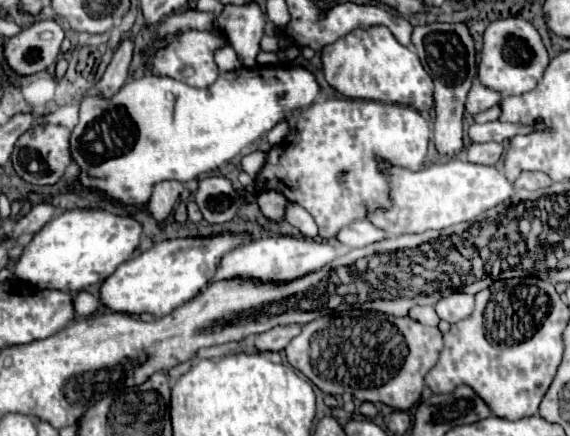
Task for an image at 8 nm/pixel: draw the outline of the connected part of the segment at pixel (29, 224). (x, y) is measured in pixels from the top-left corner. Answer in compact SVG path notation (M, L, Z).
M36 205L32 207L32 211L22 217L16 227L24 227L24 231L40 231L52 217L56 215L56 207L54 205Z

